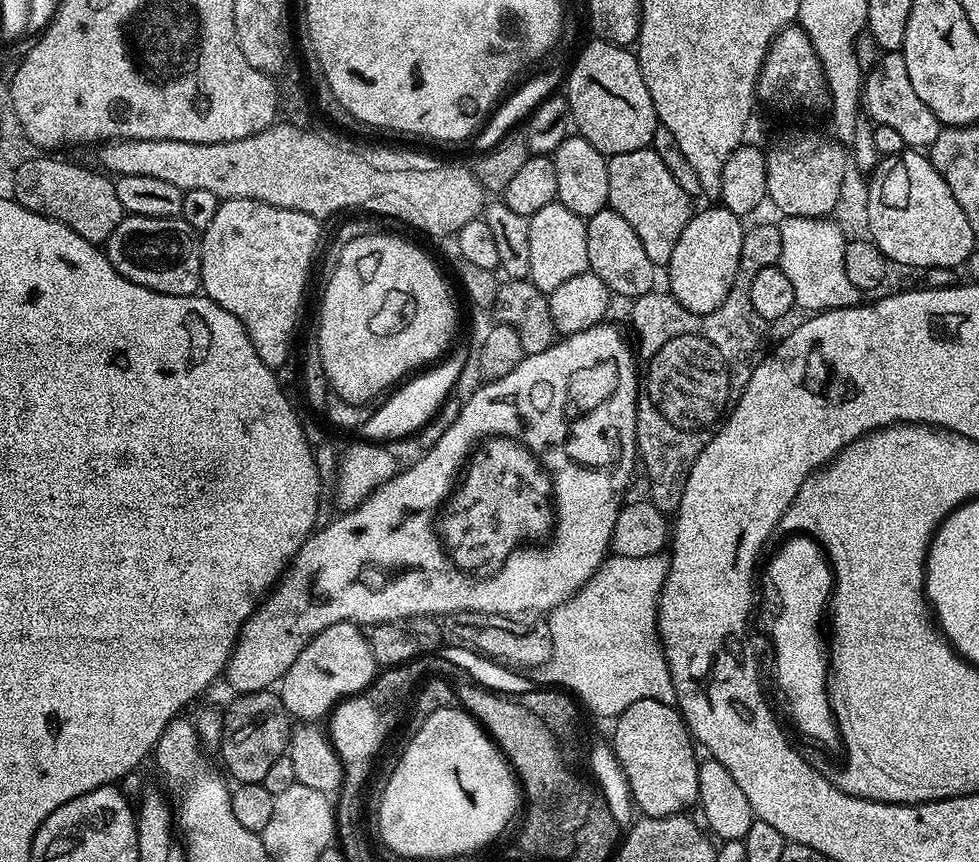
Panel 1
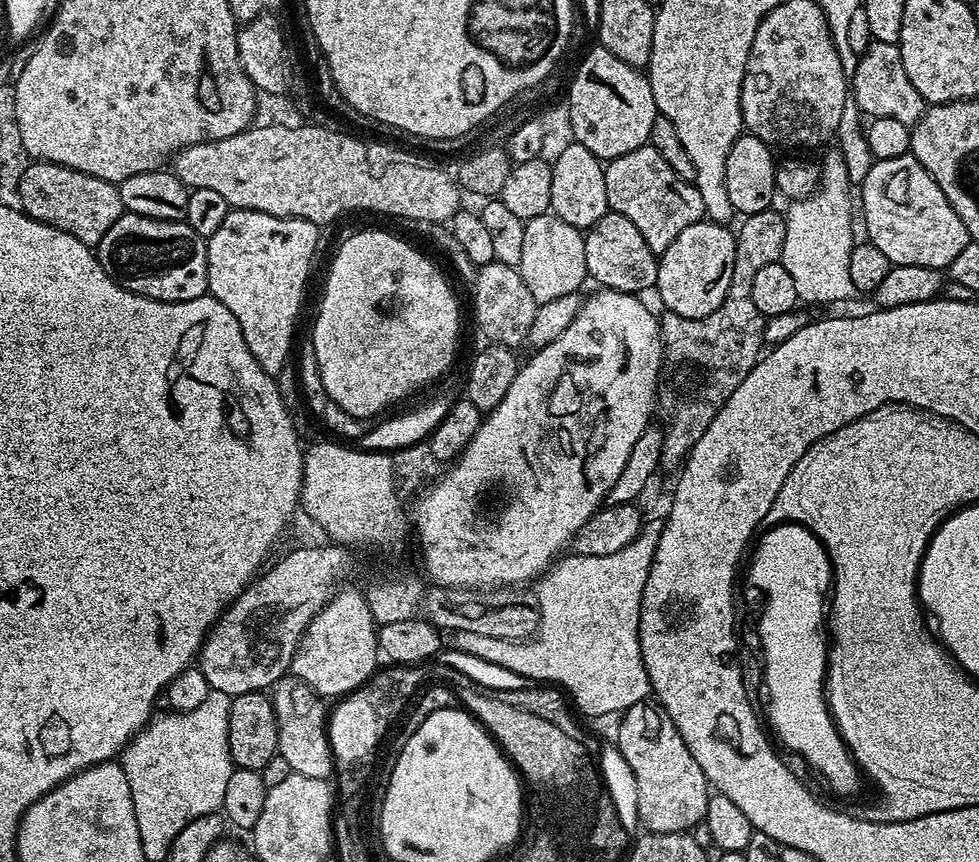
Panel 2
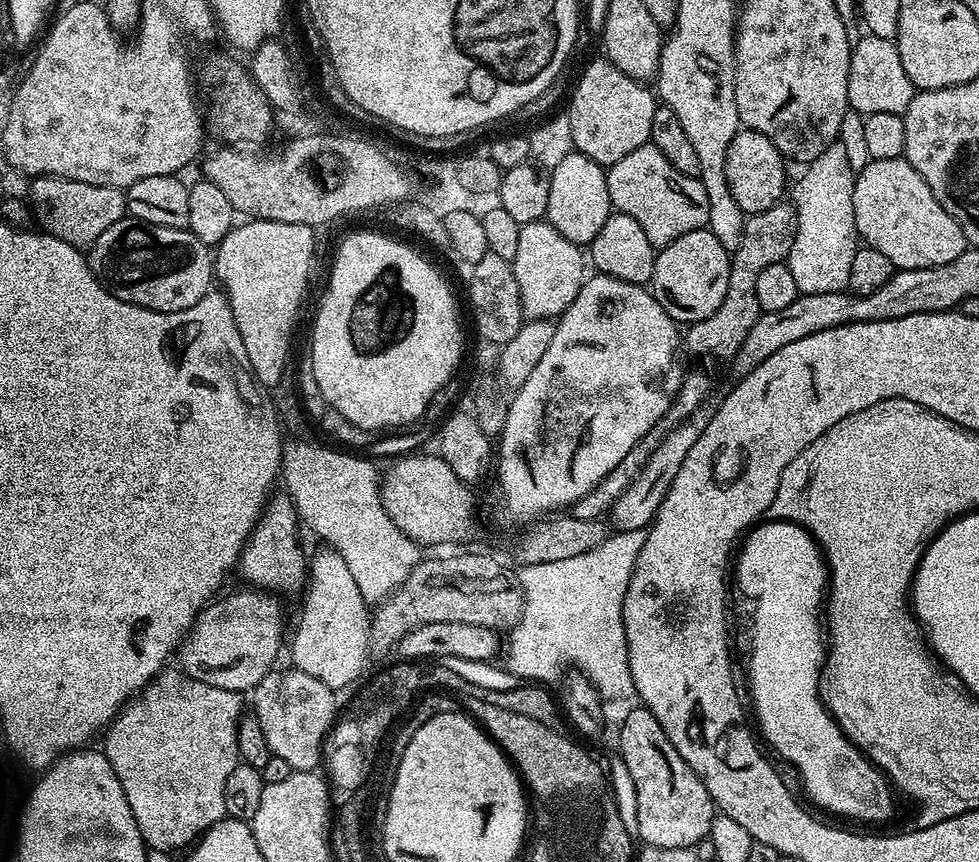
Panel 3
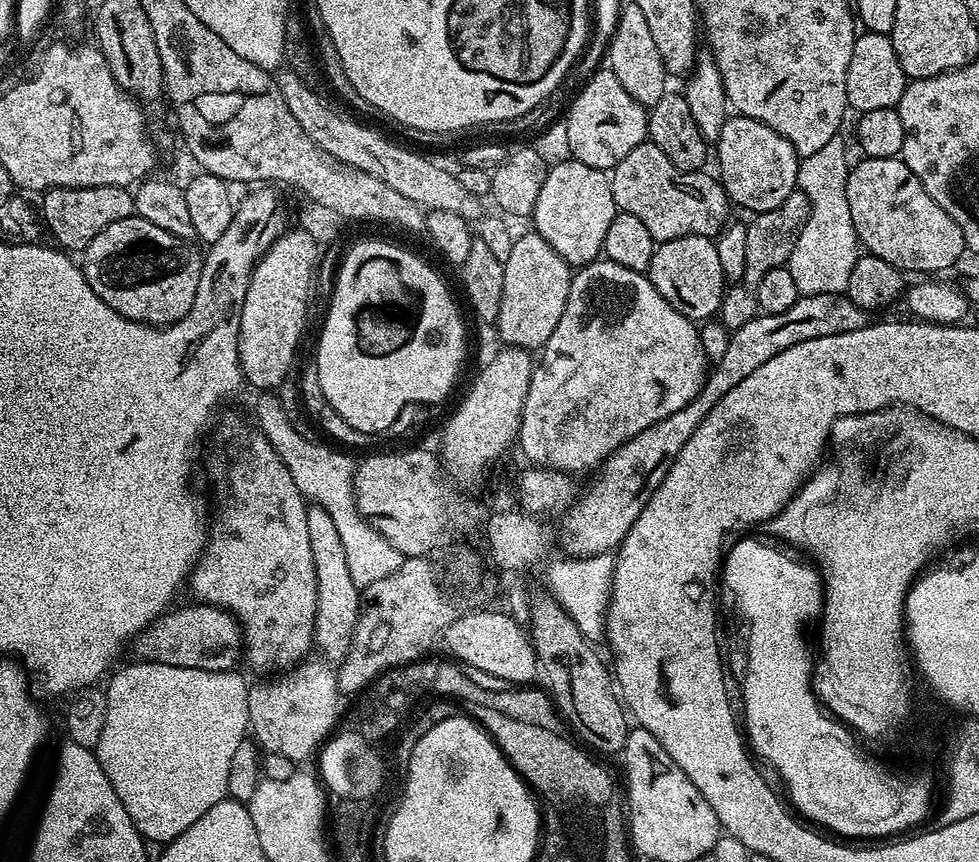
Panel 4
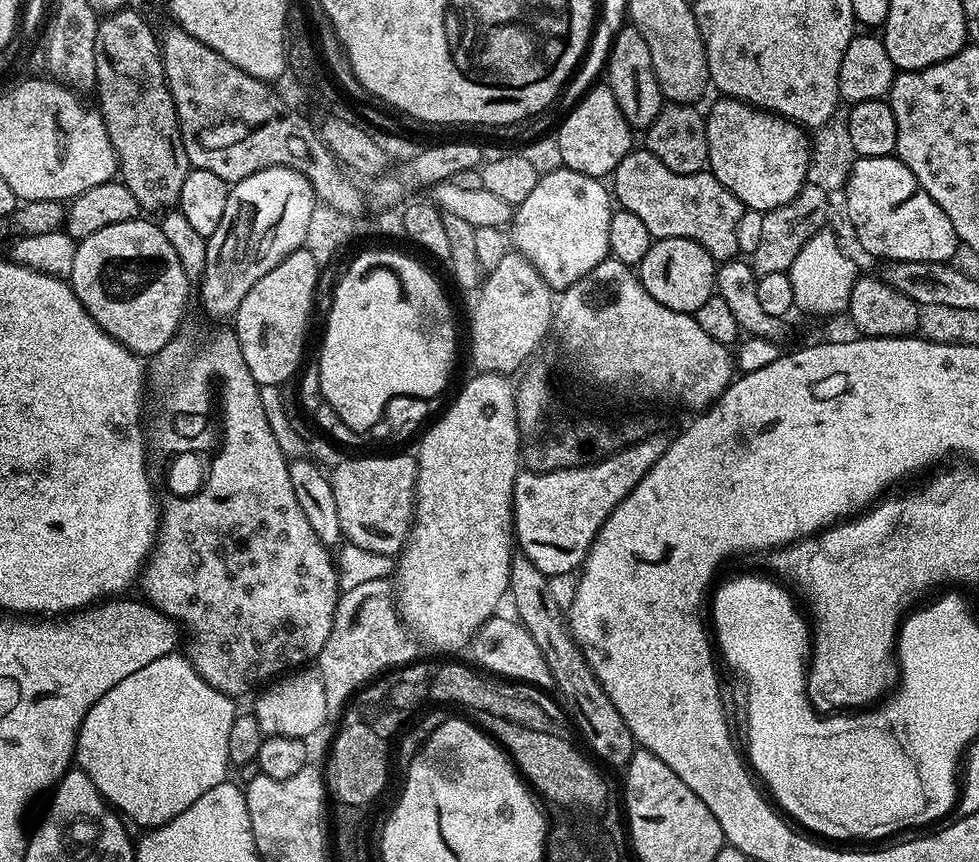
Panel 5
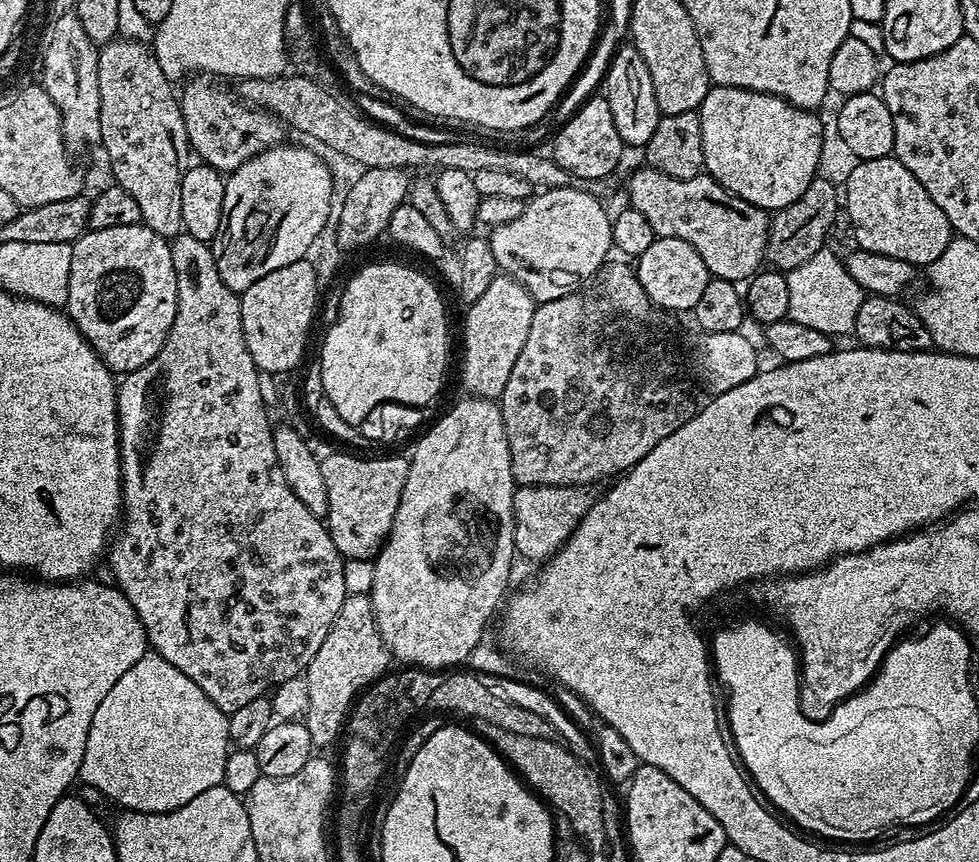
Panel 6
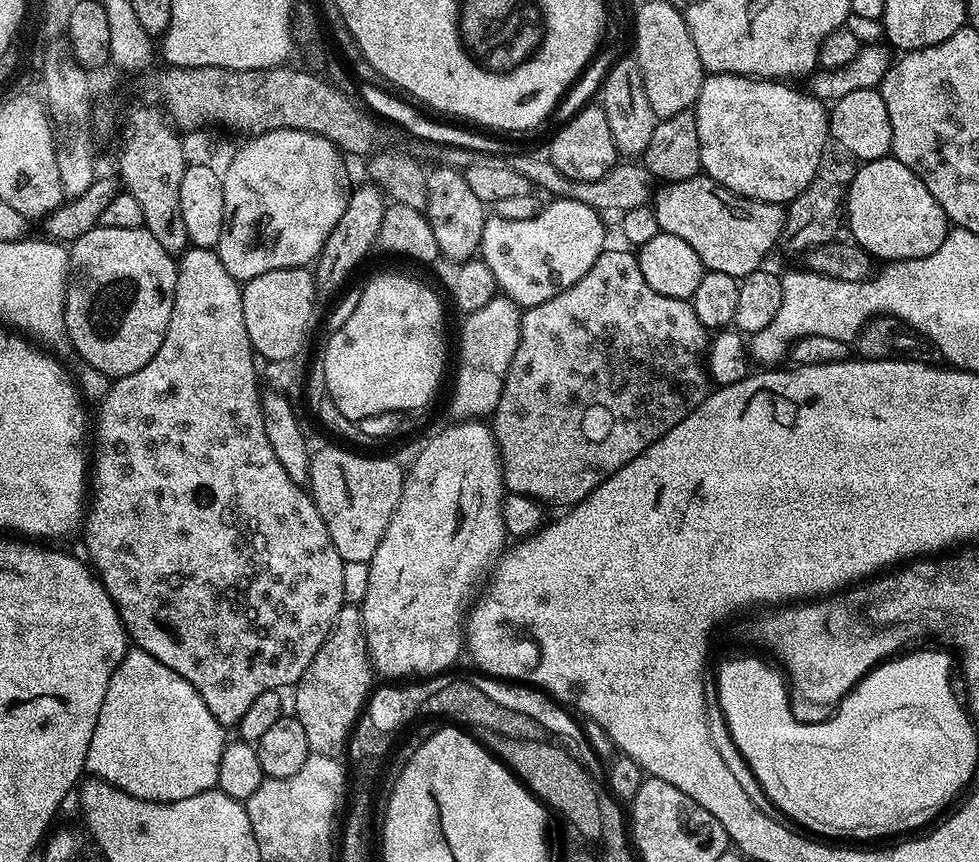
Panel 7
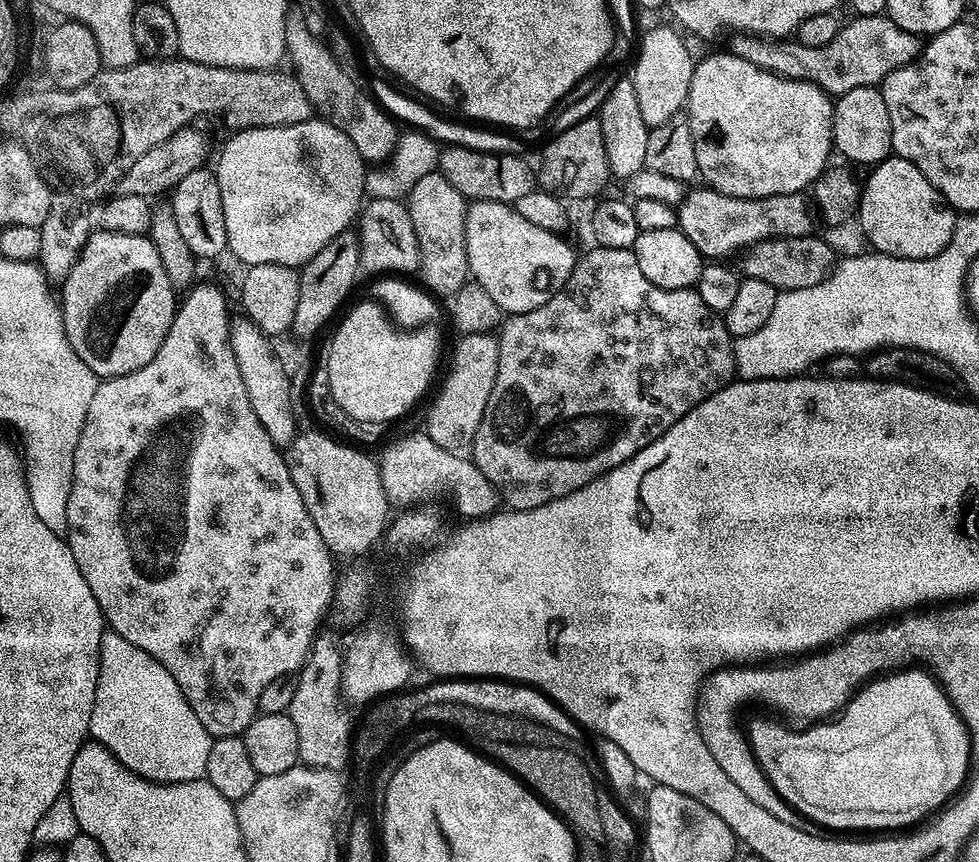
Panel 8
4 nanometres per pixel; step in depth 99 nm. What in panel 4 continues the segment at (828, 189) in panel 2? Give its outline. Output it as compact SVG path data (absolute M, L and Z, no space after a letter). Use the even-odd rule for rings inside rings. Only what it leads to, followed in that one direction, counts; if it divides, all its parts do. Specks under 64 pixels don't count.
M837 138L826 142L822 150L801 159L798 166L796 187L808 196L812 213L808 215L806 226L802 226L802 234L798 234L798 242L794 242L786 267L801 296L817 296L823 292L834 294L843 289L846 280L843 275L836 276L836 264L841 270L852 268L858 255L857 249L852 249L852 244L857 243L856 231L851 223L846 222L846 182L850 159L842 140Z

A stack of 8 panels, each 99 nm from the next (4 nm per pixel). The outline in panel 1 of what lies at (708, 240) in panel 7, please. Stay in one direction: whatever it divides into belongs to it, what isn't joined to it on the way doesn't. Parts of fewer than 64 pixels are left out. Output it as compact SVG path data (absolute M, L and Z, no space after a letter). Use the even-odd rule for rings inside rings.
M650 146L609 156L607 162L610 178L608 207L622 214L622 218L634 226L634 234L642 238L642 247L646 249L650 262L666 266L670 262L670 254L674 254L674 245L678 243L678 238L682 238L682 230L686 230L694 215L693 197L682 190L678 182L674 182L674 174L666 170L666 162L662 162Z

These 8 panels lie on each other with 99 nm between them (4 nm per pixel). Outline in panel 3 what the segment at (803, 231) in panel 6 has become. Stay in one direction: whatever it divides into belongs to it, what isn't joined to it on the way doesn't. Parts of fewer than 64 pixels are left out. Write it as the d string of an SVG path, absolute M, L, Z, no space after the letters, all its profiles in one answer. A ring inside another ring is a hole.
M781 202L770 206L770 210L751 213L745 219L742 230L742 242L738 242L736 251L731 253L730 282L726 286L726 298L722 298L722 306L710 314L710 318L702 318L698 322L687 325L682 336L682 344L696 356L717 356L724 362L731 361L736 351L746 342L746 334L750 334L750 326L758 322L762 315L758 306L758 294L754 294L754 285L758 274L766 266L783 264L787 261L790 250L794 246L796 233L796 209L791 203Z

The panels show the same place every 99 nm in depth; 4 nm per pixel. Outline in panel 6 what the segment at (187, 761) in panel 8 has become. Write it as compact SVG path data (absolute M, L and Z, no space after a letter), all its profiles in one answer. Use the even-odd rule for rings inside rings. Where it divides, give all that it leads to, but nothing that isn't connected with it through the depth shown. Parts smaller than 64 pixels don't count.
M149 651L110 690L94 710L90 734L86 734L86 754L82 754L79 779L85 780L96 792L108 800L121 804L130 812L173 812L198 794L219 788L224 783L224 771L230 753L228 713L224 712L182 670L170 666L166 658Z

